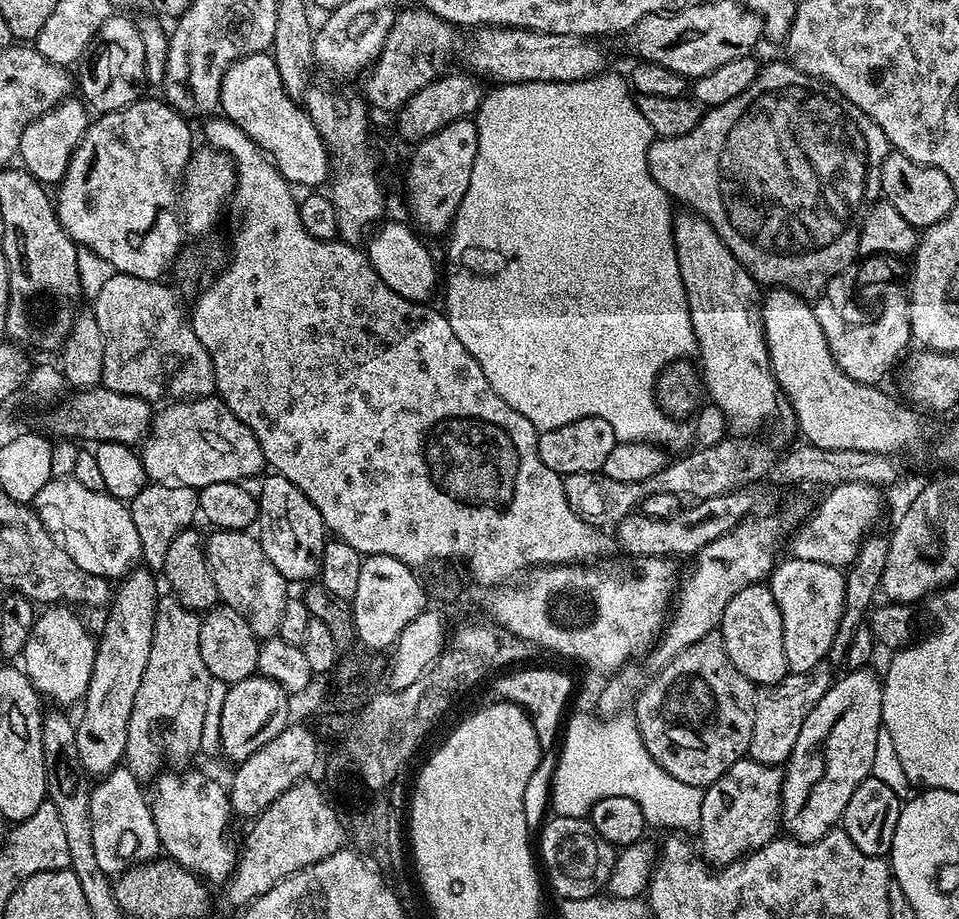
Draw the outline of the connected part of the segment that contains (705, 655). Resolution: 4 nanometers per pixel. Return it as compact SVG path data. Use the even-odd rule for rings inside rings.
M712 631L706 634L700 641L694 642L693 645L686 646L681 653L673 658L668 665L651 677L648 683L634 701L634 711L638 719L640 719L638 729L641 730L640 737L644 739L649 754L656 762L674 778L678 778L680 782L686 782L692 786L698 786L705 789L709 784L713 784L718 778L722 778L722 774L726 774L726 770L730 770L730 766L734 766L739 760L745 759L748 747L750 746L750 734L754 730L754 706L756 705L757 685L753 684L750 678L746 678L745 674L739 672L738 667L734 666L734 662L730 660L726 646L723 644L723 638L719 631Z

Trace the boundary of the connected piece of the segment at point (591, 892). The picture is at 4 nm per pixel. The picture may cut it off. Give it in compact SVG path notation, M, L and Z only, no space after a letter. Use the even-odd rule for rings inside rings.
M557 816L540 832L538 860L548 871L554 891L564 900L577 900L597 895L607 885L614 870L617 849L583 816Z

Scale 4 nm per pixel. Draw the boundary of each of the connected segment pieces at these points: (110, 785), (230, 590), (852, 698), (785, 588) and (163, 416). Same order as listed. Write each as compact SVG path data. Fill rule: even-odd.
M121 766L99 777L91 789L89 818L93 826L95 857L98 866L111 878L127 868L157 859L162 852L149 797L146 792L144 796L140 788L143 788L142 781L128 767Z
M212 530L203 541L205 561L217 587L219 603L228 604L246 622L258 638L275 637L280 630L283 608L290 599L289 581L270 562L260 541L251 531Z
M871 667L854 668L845 671L845 676L833 679L832 685L818 698L818 706L806 714L806 722L802 722L802 730L798 730L798 742L794 742L794 750L788 755L783 765L784 781L782 782L782 806L780 818L782 828L791 839L801 840L809 844L821 840L828 832L843 821L846 802L850 802L850 794L865 778L872 775L874 766L874 750L877 749L877 737L883 725L882 694L884 685L879 675L871 672Z
M791 558L783 560L781 559L775 565L770 575L770 587L782 618L782 645L787 671L805 672L827 661L834 634L839 632L839 622L842 621L844 615L844 599L846 598L845 573L834 566L826 566L826 562L806 562Z
M219 395L177 400L165 403L164 406L161 412L157 411L153 415L150 431L139 449L140 461L144 463L144 473L151 483L186 486L199 490L214 483L244 482L247 481L247 476L259 477L265 471L266 461L258 438L234 415L230 406L224 403Z

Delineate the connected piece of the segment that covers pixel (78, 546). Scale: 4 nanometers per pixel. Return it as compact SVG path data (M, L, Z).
M50 479L36 496L34 509L50 538L90 575L119 581L141 563L138 530L128 504L107 492L86 490L82 482Z

